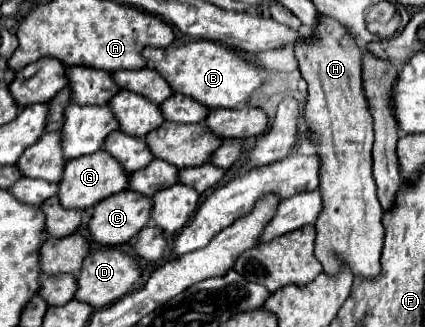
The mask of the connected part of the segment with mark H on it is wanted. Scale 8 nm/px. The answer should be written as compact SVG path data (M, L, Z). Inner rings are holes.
M321 18L313 30L309 44L297 44L295 56L299 70L309 84L309 98L305 118L313 130L313 142L321 158L323 210L315 224L315 256L327 274L339 272L341 260L349 264L353 274L375 278L381 272L379 256L383 248L381 204L375 194L375 180L371 174L371 146L373 120L361 86L361 56L357 42L337 20Z

